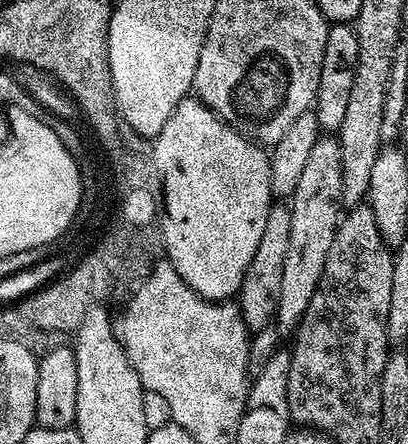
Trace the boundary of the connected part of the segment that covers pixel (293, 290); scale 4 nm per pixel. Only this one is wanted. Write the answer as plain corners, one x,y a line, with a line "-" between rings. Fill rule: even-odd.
319,136
316,144
312,144
308,164
296,183
296,192
288,202
292,216
292,229
288,252
284,256
280,304
276,315
279,335
290,336
297,331
302,314
312,300
312,292
316,292
316,284
320,284
320,276
324,276
324,260
328,260
328,248
332,248
332,240
344,210
341,201
340,144
337,137

